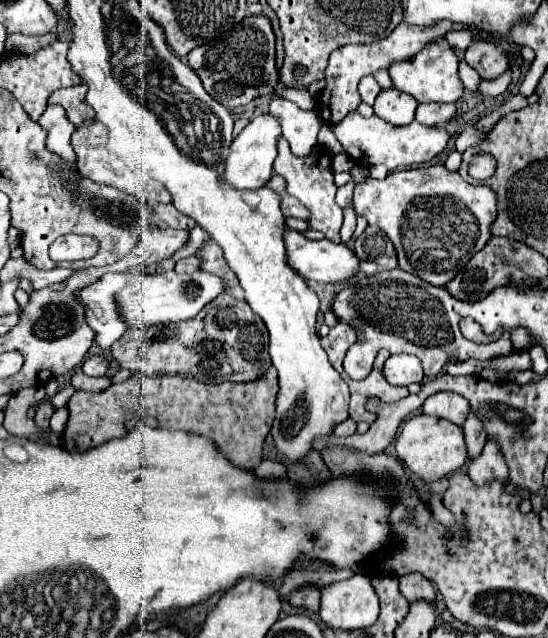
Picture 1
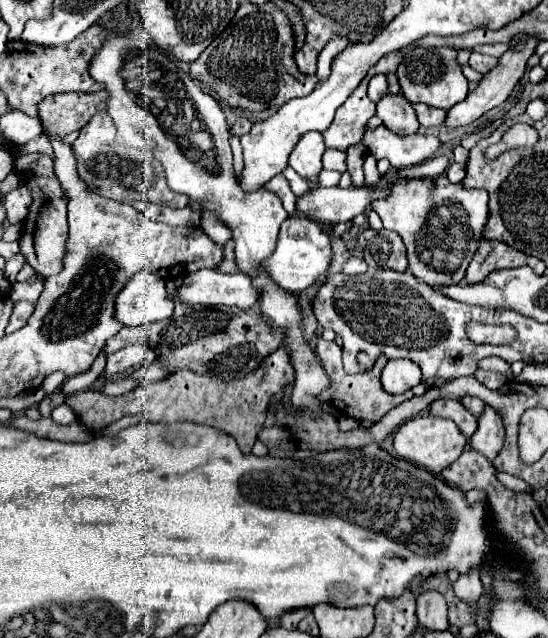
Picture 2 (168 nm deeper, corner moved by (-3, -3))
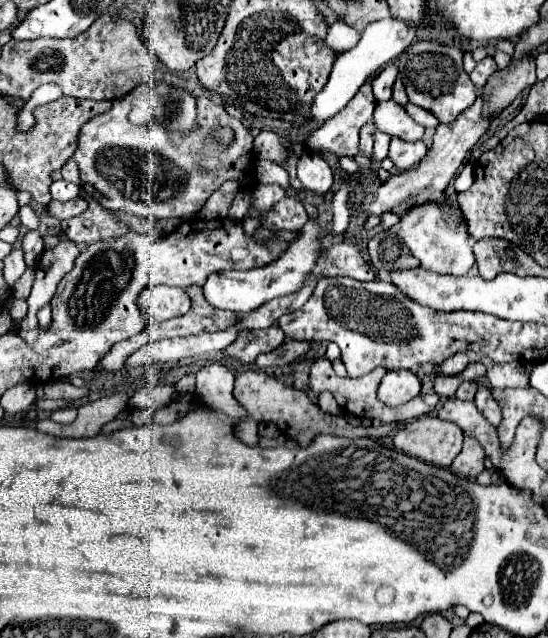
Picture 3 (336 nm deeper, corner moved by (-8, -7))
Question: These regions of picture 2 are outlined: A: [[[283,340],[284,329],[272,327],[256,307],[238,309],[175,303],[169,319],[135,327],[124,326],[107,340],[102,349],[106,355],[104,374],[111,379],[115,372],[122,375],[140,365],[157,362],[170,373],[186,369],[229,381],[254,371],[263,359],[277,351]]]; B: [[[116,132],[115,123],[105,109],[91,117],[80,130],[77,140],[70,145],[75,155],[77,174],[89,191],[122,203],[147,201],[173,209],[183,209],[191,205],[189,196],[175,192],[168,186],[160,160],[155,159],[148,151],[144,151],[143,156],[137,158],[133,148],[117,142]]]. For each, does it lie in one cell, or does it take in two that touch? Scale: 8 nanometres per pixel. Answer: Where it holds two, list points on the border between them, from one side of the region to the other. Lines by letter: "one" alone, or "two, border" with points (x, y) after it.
A: two, border (106, 356), (127, 345), (140, 343), (150, 346), (156, 351), (157, 361)
B: one

